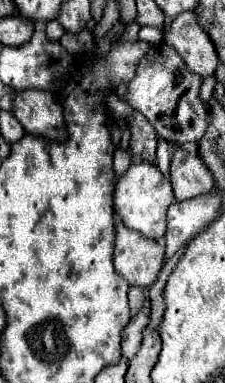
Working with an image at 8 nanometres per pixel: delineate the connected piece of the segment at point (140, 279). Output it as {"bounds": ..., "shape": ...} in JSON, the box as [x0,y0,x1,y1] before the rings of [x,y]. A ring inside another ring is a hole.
{"bounds":[114,218,164,288],"shape":[[[114,218],[114,268],[128,284],[148,288],[156,282],[158,272],[164,266],[164,244],[156,240],[144,240],[140,232],[132,232],[128,226]]]}

